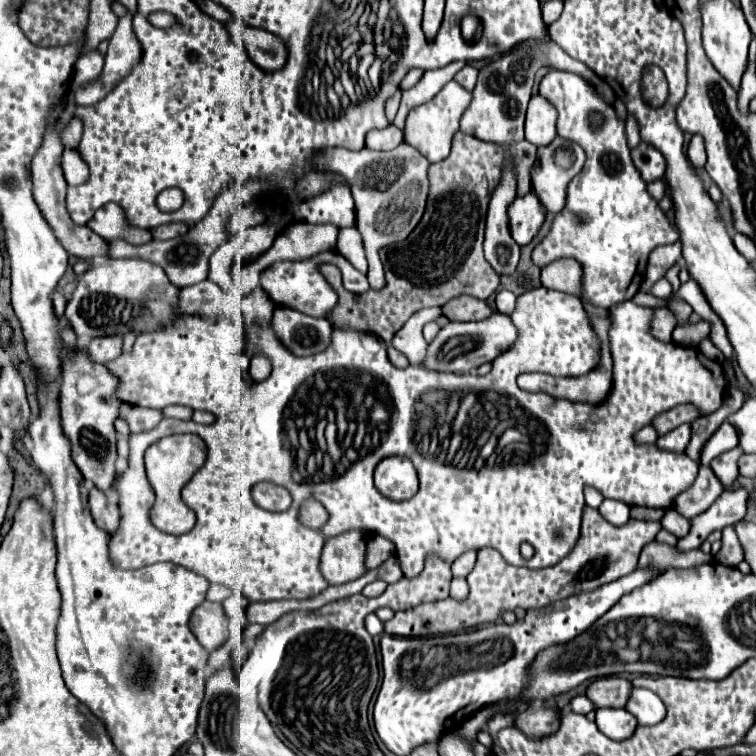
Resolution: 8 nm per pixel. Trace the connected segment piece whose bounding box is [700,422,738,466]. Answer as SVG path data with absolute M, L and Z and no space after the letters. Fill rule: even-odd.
M722 422L722 426L710 436L708 444L704 444L704 452L700 452L700 466L708 466L716 456L738 446L738 434L730 422Z

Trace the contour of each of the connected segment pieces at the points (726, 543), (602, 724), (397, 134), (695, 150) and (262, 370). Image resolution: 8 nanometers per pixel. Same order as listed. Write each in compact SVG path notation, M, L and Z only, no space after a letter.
M728 526L722 530L722 548L720 552L714 556L714 560L718 564L724 564L724 566L736 566L738 562L742 562L742 548L740 548L740 542L734 534L734 528Z
M600 708L596 710L596 724L602 734L606 734L612 740L624 740L630 738L638 726L636 718L624 710L624 708Z
M390 124L390 126L382 128L382 130L372 130L366 136L366 148L368 150L376 150L376 152L392 150L400 142L402 142L402 130L396 128L394 124Z
M694 134L690 144L688 144L688 158L696 168L704 168L706 164L706 148L704 148L704 138Z
M254 354L249 367L249 374L252 376L252 380L264 380L264 378L270 376L270 372L272 372L270 358L264 356L264 354Z

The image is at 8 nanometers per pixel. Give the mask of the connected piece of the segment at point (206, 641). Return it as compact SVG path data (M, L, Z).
M204 600L190 616L190 630L208 650L216 650L228 638L228 618L220 604Z

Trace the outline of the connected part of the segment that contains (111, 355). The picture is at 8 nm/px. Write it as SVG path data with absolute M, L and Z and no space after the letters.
M114 334L114 336L102 336L102 338L90 340L88 354L94 362L100 362L100 364L116 360L122 354L122 336Z

